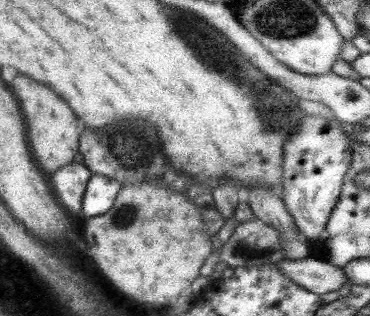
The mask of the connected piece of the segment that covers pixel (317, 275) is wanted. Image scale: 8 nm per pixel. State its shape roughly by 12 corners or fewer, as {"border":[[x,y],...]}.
{"border":[[320,256],[284,258],[283,277],[316,295],[347,281]]}

